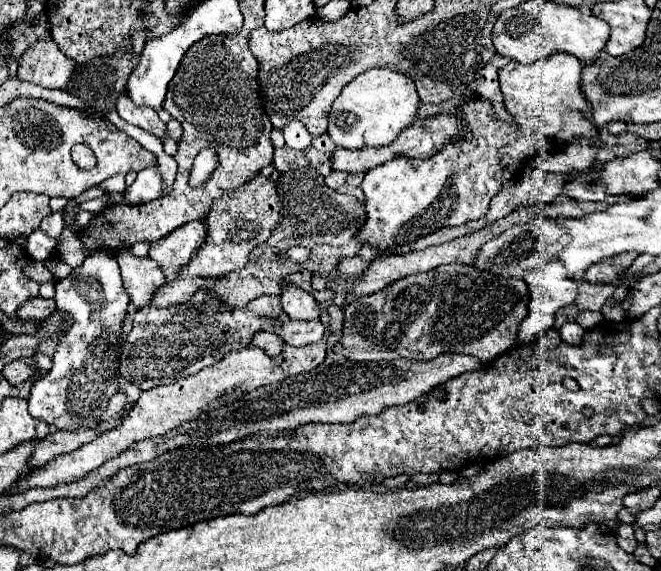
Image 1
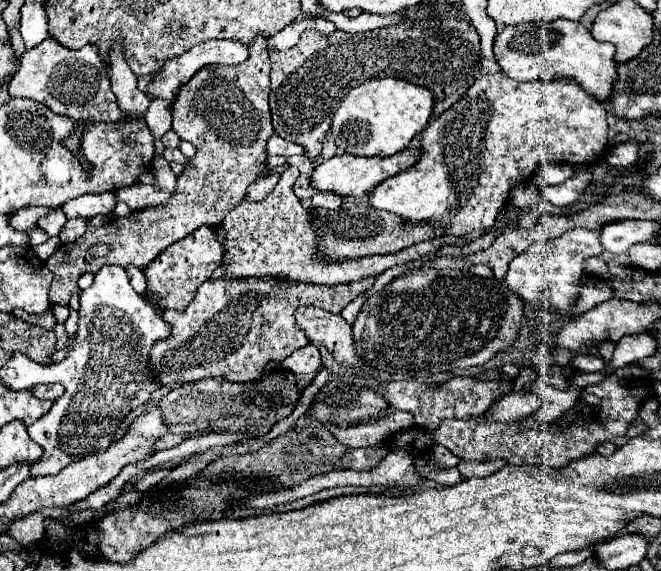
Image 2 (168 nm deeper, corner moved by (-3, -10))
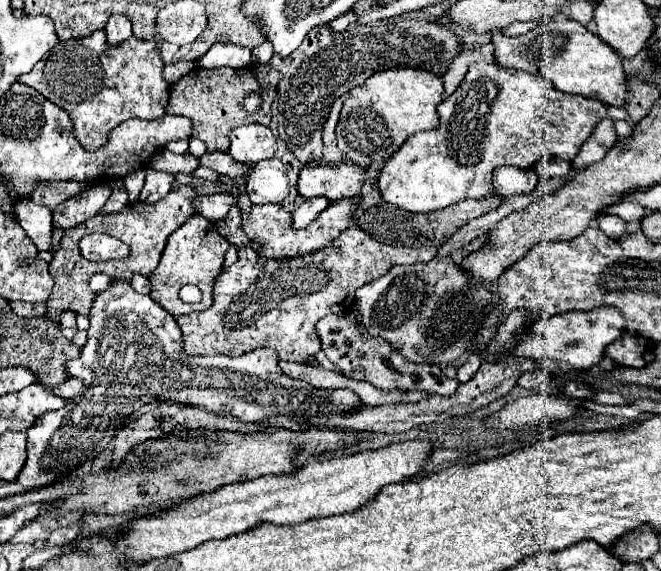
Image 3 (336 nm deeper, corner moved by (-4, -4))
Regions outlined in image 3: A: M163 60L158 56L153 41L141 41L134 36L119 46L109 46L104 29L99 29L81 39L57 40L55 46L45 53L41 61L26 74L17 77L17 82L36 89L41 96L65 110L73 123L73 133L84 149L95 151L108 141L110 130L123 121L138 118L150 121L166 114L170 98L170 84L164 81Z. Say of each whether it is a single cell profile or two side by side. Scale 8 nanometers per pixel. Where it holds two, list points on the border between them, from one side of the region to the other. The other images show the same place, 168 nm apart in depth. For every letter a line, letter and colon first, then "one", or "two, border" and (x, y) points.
A: one

